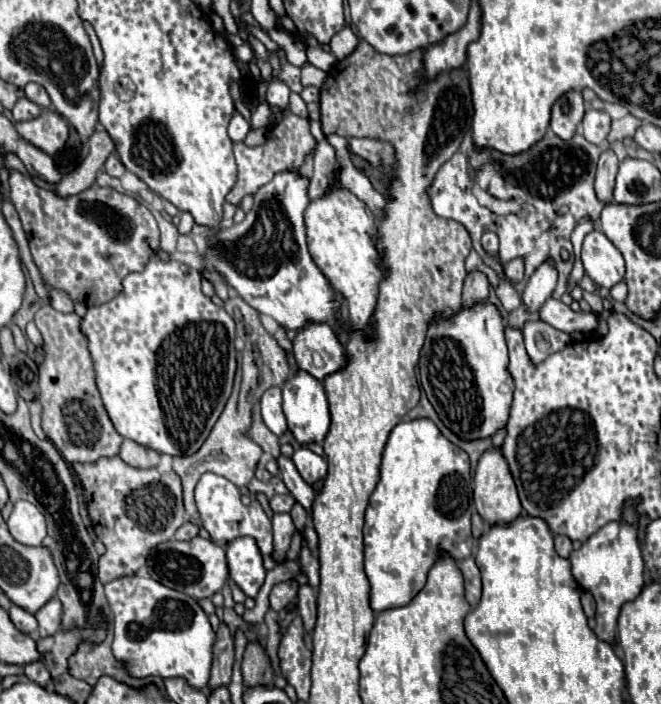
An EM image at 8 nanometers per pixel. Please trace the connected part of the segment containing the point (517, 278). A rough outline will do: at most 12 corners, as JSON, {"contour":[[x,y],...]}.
{"contour":[[523,260],[501,264],[511,282],[523,280]]}

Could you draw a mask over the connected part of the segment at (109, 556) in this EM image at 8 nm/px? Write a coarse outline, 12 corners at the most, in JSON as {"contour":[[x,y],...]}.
{"contour":[[73,464],[103,584],[185,522],[175,472]]}

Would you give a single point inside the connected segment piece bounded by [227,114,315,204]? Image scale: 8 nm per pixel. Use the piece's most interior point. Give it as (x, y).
(287, 143)

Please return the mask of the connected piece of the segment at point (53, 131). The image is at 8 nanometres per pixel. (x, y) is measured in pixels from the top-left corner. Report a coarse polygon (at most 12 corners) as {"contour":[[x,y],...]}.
{"contour":[[55,110],[17,122],[15,130],[53,156],[69,136],[65,118]]}

